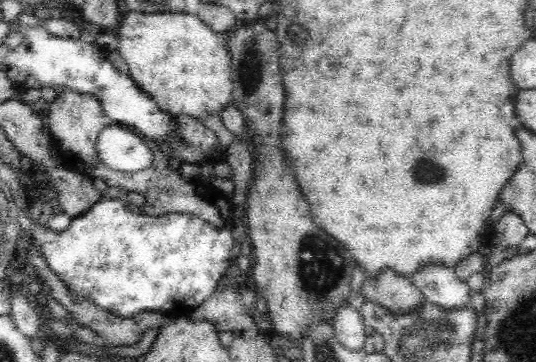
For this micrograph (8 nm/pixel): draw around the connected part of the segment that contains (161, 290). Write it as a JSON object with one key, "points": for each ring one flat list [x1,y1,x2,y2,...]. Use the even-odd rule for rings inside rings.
{"points":[[102,198,98,200,98,202,92,204,84,214,72,218,66,230,62,230,62,232,58,233,52,232,41,224,34,225,27,208,18,209,17,218,24,234,31,234,31,236,35,238,35,246,40,248,40,254,46,260,48,269,54,272,70,291,78,294,80,297,88,299,89,302,92,302,95,306,108,310,110,313,120,317,131,318,141,313,163,313,174,320,179,317,186,317,190,310,200,307,204,302,208,302,208,298,218,290,218,286,220,286,220,282,223,280,224,276,226,276,232,262,233,237,232,233,230,233,230,228,216,228,200,217,186,213,168,213,162,216,150,216,148,214,138,215,131,210,128,202,120,201,120,199]]}

